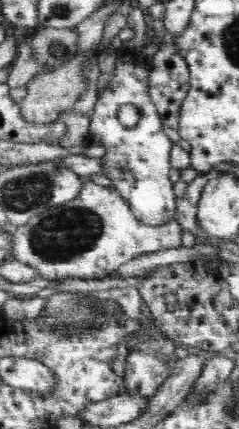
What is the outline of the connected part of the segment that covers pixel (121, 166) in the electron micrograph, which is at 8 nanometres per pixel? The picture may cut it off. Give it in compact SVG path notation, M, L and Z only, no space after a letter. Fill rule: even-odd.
M138 57L132 61L116 61L115 75L95 102L93 114L90 116L88 138L98 137L101 146L106 150L102 157L106 164L104 174L110 178L116 190L130 206L134 216L142 224L161 227L175 218L176 198L170 173L172 140L166 135L157 106L149 95L149 76L138 64ZM123 104L134 104L140 112L140 120L131 129L123 129L118 120L118 110Z

